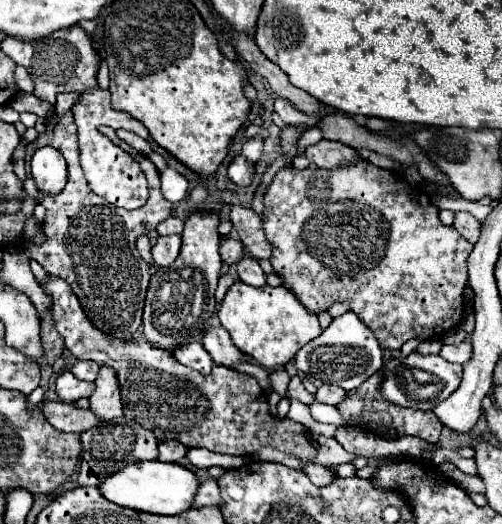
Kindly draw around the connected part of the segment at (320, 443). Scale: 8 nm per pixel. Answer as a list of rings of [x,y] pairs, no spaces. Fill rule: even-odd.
[[[307,428],[307,436],[315,448],[317,448],[317,456],[313,463],[317,465],[332,466],[344,463],[353,462],[356,458],[354,454],[348,453],[335,440],[335,438],[327,438],[325,436],[316,434],[311,429]]]

